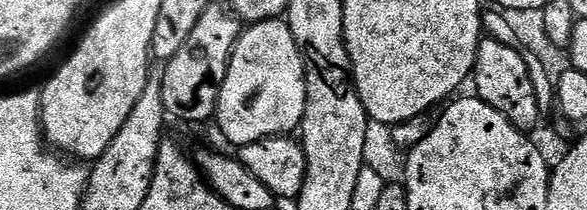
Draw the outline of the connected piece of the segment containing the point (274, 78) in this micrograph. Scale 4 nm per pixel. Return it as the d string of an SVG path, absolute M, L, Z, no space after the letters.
M270 18L268 22L250 23L235 41L225 84L221 84L217 111L220 132L232 142L232 147L235 148L253 144L253 140L272 138L278 134L290 135L302 127L306 103L307 81L303 71L303 57L297 48L297 40L293 40L293 32L287 26L286 21Z

